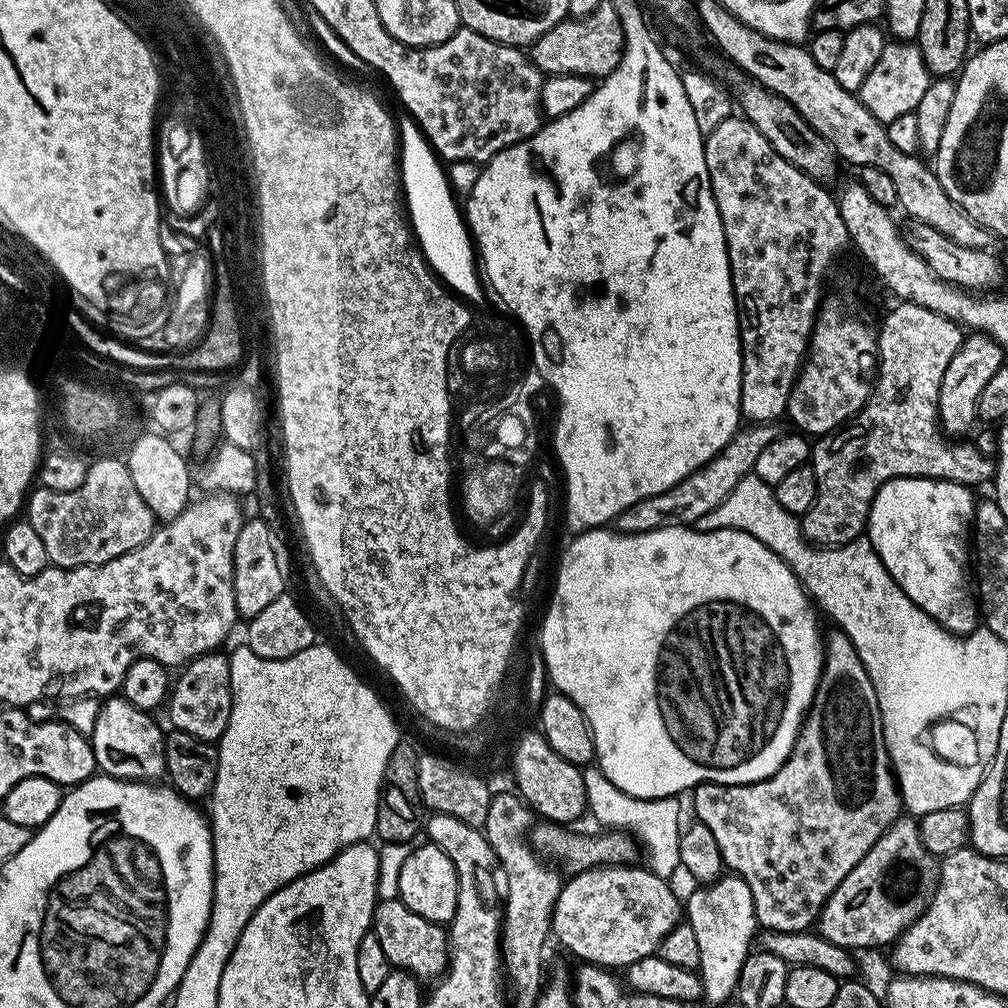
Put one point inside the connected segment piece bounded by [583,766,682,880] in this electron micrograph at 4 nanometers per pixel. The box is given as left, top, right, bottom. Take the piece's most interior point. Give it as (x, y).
(656, 821)

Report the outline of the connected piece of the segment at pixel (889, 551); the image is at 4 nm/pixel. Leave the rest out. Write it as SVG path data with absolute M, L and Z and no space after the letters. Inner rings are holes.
M921 476L894 478L890 482L886 482L878 490L866 525L867 539L872 541L878 558L884 563L886 570L894 578L894 582L898 582L898 586L904 591L906 598L910 598L910 602L914 602L914 606L918 606L926 615L933 616L946 631L954 636L968 636L971 632L975 632L978 627L978 600L973 592L974 580L970 575L970 533L974 528L974 517L978 503L977 497L972 497L972 492L973 489L969 485L955 484L953 480L927 480Z

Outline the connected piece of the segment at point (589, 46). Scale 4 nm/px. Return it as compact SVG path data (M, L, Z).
M601 2L598 10L579 18L559 20L530 45L530 59L548 76L586 76L603 78L622 62L624 31L618 10L610 2Z

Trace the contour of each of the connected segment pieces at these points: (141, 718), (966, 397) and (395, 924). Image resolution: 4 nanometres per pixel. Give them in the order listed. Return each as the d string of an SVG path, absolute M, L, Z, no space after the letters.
M113 694L100 704L98 718L94 722L91 734L92 749L97 769L103 775L112 776L115 780L139 780L156 782L165 775L164 770L164 737L165 729L160 729L147 712L130 706L123 696Z
M987 334L965 335L960 349L950 358L950 366L946 366L946 374L942 374L942 386L938 390L938 414L945 437L964 438L968 431L973 431L972 423L978 420L982 390L986 390L986 382L990 382L1005 364L1006 353Z
M397 898L377 903L370 930L378 938L393 969L409 972L421 982L443 977L448 967L448 934L445 925L435 924L414 914L414 910L410 910Z

